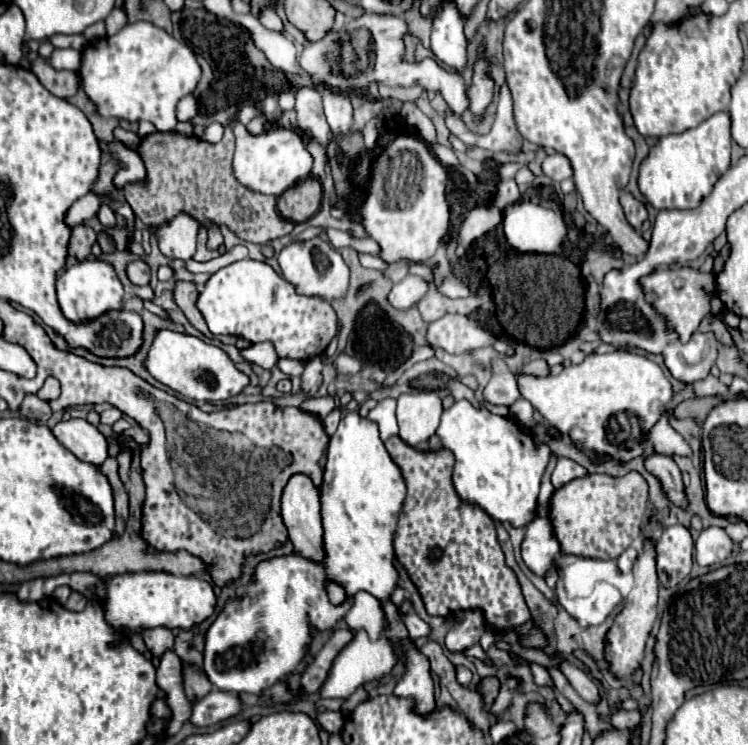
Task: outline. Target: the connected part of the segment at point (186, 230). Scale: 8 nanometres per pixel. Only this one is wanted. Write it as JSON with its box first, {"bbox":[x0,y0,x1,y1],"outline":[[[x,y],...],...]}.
{"bbox":[156,214,200,260],"outline":[[[178,214],[168,224],[156,228],[160,252],[168,258],[190,260],[196,254],[196,234],[200,224],[188,214]]]}

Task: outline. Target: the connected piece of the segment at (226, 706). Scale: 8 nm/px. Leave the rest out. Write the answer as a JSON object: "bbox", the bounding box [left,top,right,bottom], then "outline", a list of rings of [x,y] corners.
{"bbox":[190,690,242,728],"outline":[[[212,690],[210,694],[206,694],[202,700],[198,700],[192,706],[190,722],[200,728],[214,726],[222,720],[236,716],[240,712],[240,708],[242,708],[242,704],[240,704],[238,696],[234,696],[230,692],[222,692],[222,690]]]}

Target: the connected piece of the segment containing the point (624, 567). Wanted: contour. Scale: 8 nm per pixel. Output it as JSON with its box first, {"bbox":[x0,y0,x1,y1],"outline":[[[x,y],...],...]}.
{"bbox":[618,546,638,574],"outline":[[[628,546],[620,556],[618,556],[618,568],[624,572],[624,574],[628,574],[630,570],[632,570],[632,564],[634,564],[634,560],[636,560],[636,556],[638,556],[638,550],[634,548],[634,546]]]}

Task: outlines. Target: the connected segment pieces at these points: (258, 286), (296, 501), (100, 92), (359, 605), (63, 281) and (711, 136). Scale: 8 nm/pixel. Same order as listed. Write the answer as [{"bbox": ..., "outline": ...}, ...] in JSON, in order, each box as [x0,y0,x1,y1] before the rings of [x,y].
[{"bbox":[198,260,338,362],"outline":[[[240,260],[212,274],[198,298],[198,308],[212,334],[232,334],[248,342],[272,342],[280,358],[308,362],[320,356],[336,336],[338,322],[330,302],[296,294],[294,286],[280,278],[266,262]]]},{"bbox":[282,474,322,562],"outline":[[[296,474],[290,478],[288,486],[282,494],[282,518],[290,534],[290,542],[302,558],[310,558],[312,562],[322,562],[322,516],[320,516],[320,492],[312,484],[312,480],[304,474]]]},{"bbox":[78,22,202,132],"outline":[[[150,22],[126,24],[116,36],[104,36],[96,40],[96,44],[90,42],[82,50],[78,72],[80,72],[80,82],[86,96],[94,102],[102,118],[120,118],[128,122],[148,120],[158,128],[158,132],[170,132],[176,128],[176,104],[180,98],[196,90],[196,84],[200,82],[200,76],[202,76],[202,70],[200,70],[200,64],[196,62],[194,52],[186,44],[178,42],[168,32],[164,32],[162,28],[156,28]]]},{"bbox":[344,592,386,640],"outline":[[[358,592],[352,596],[352,606],[344,616],[344,622],[350,630],[364,630],[372,640],[384,636],[386,614],[382,610],[382,602],[368,592]]]},{"bbox":[56,260,124,324],"outline":[[[82,260],[62,272],[62,276],[56,280],[56,294],[60,310],[66,316],[66,320],[80,324],[90,322],[108,310],[120,310],[124,290],[110,264],[102,260]]]},{"bbox":[640,112,730,210],"outline":[[[718,112],[700,122],[696,128],[684,130],[682,134],[668,134],[650,148],[648,158],[640,166],[640,192],[648,204],[658,210],[672,208],[696,208],[704,196],[710,194],[714,182],[730,166],[730,114]]]}]

